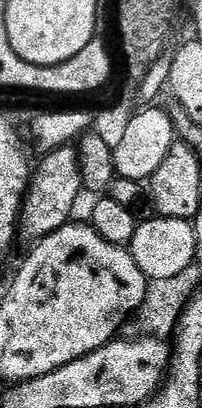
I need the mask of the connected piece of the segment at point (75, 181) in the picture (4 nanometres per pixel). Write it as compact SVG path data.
M75 146L56 148L45 154L34 167L34 174L28 185L28 193L24 197L22 218L19 230L24 231L32 241L45 239L50 233L64 226L73 218L72 210L82 196L84 182L80 176L80 153Z

